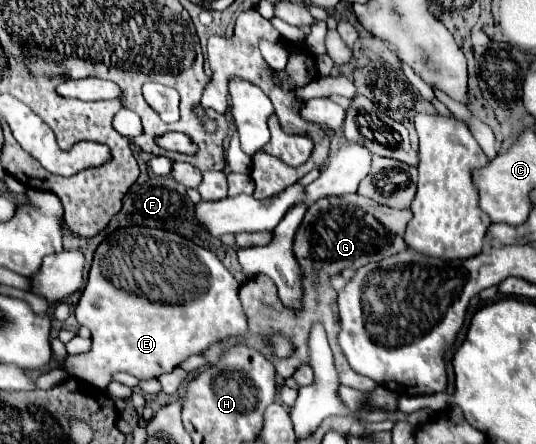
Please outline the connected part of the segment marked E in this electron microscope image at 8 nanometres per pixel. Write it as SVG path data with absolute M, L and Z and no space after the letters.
M128 226L110 234L96 250L86 288L76 304L76 320L92 332L92 346L80 356L64 360L66 372L100 390L112 382L112 374L128 372L138 380L152 380L172 372L186 358L204 354L212 344L238 338L246 342L250 330L238 298L240 284L224 268L218 256L194 242L166 230Z

